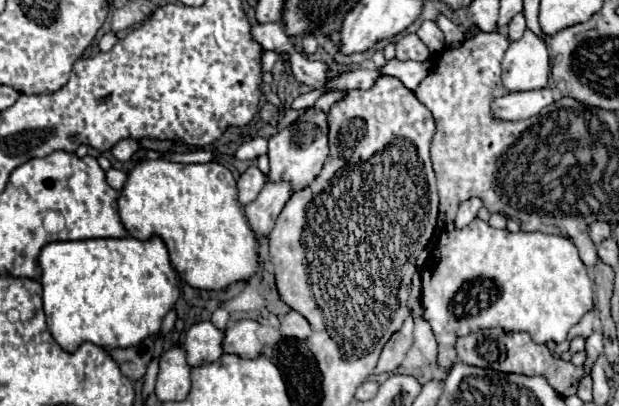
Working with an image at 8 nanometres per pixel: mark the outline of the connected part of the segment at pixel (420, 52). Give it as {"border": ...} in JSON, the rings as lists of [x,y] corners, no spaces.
{"border":[[[416,33],[406,35],[396,43],[396,59],[412,59],[412,61],[428,61],[430,51],[428,47],[418,39]]]}

